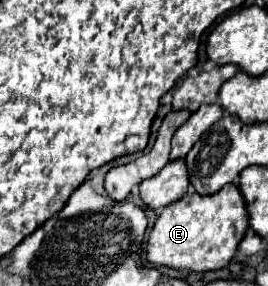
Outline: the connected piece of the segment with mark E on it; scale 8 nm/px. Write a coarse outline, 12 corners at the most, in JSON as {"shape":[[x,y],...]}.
{"shape":[[236,184],[168,204],[148,238],[152,264],[218,270],[248,212]]}

